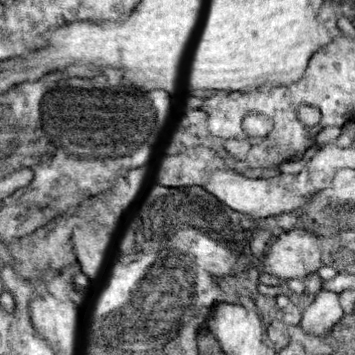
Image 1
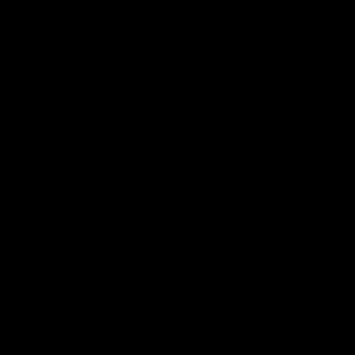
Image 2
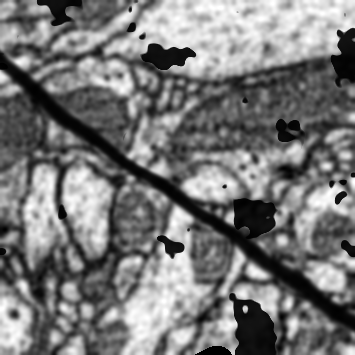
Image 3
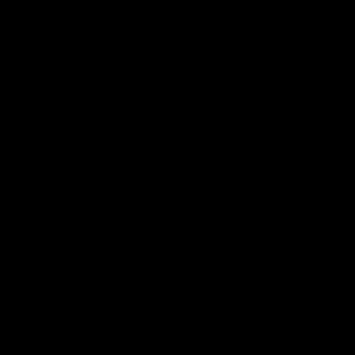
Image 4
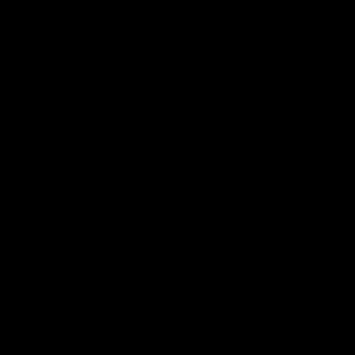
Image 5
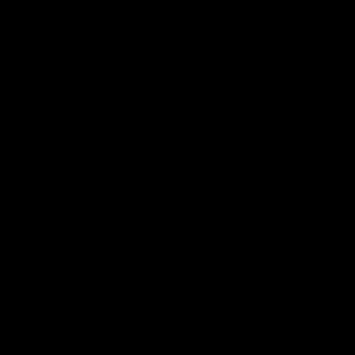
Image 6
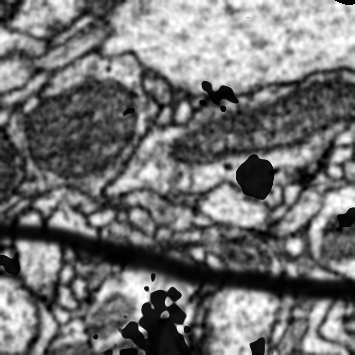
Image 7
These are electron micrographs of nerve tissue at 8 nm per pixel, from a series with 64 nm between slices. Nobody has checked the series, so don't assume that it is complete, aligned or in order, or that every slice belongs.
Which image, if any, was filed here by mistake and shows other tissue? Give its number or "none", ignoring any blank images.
none

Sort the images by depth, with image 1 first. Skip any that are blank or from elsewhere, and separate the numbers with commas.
1, 7, 3

